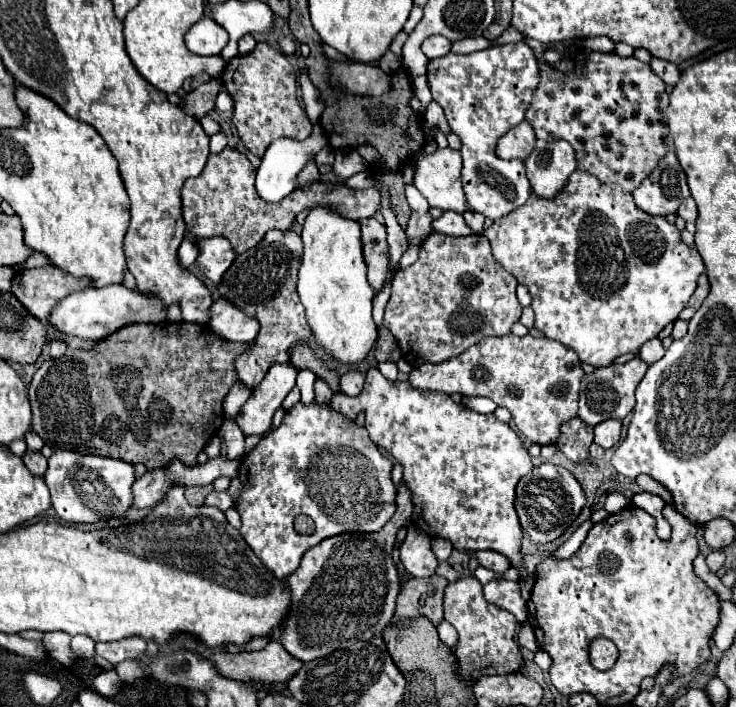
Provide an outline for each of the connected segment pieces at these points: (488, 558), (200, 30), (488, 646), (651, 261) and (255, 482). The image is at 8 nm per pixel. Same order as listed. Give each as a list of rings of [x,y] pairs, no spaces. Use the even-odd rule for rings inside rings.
[[[477,550],[477,552],[467,552],[471,558],[475,558],[483,568],[489,568],[497,574],[503,574],[511,564],[505,556],[493,552],[493,550]]]
[[[205,16],[191,26],[185,34],[185,44],[195,54],[219,54],[229,42],[229,34],[225,34],[223,26],[217,26],[213,18]]]
[[[461,576],[457,582],[445,588],[443,596],[445,620],[457,630],[457,644],[451,648],[455,656],[455,672],[467,688],[473,688],[475,682],[483,676],[507,676],[507,674],[527,674],[525,662],[515,642],[517,620],[507,610],[501,610],[483,598],[483,586],[475,576]]]
[[[575,170],[565,186],[563,192],[559,192],[553,200],[543,200],[543,198],[537,198],[535,194],[531,194],[531,198],[527,200],[525,206],[513,210],[509,216],[501,218],[501,220],[495,220],[491,228],[487,228],[483,232],[487,236],[487,240],[491,242],[491,248],[493,248],[493,256],[499,264],[503,264],[505,270],[509,270],[519,284],[527,286],[531,296],[533,296],[533,304],[531,308],[535,310],[535,328],[541,330],[547,338],[551,340],[557,340],[569,348],[573,348],[579,356],[581,362],[585,364],[591,364],[591,366],[597,366],[597,368],[603,368],[603,366],[611,366],[615,364],[615,358],[619,358],[621,354],[629,354],[629,352],[639,352],[639,348],[655,338],[669,322],[675,322],[679,312],[687,306],[693,290],[695,290],[695,284],[697,284],[697,278],[699,274],[705,270],[703,266],[703,260],[699,256],[699,252],[695,248],[687,248],[681,240],[681,234],[679,230],[675,228],[675,224],[669,224],[665,218],[657,218],[657,216],[649,216],[645,214],[643,210],[639,210],[633,202],[633,196],[629,192],[623,192],[619,186],[607,186],[603,182],[599,182],[597,178],[593,178],[591,174],[585,174],[581,170]]]
[[[299,402],[285,412],[281,426],[261,438],[261,442],[249,452],[247,460],[241,462],[239,480],[243,482],[243,492],[237,508],[243,520],[241,536],[257,558],[261,558],[267,570],[271,570],[277,578],[285,578],[285,574],[297,570],[303,552],[327,536],[343,532],[377,532],[389,522],[391,514],[395,512],[397,498],[391,470],[391,460],[379,452],[365,428],[359,428],[351,418],[335,412],[331,406],[319,406],[315,402],[305,406]],[[297,514],[307,514],[313,518],[313,534],[303,536],[295,532],[293,520]]]

